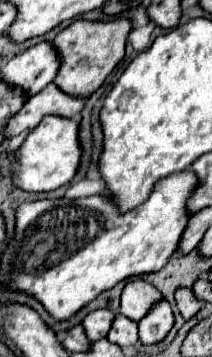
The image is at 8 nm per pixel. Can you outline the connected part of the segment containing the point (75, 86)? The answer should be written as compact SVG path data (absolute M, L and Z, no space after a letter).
M114 19L108 23L74 21L66 29L62 29L52 41L60 57L60 67L54 77L56 87L60 87L60 91L72 97L80 97L80 99L90 97L112 73L112 69L122 61L124 45L126 45L126 37L130 29L132 25L128 19Z

